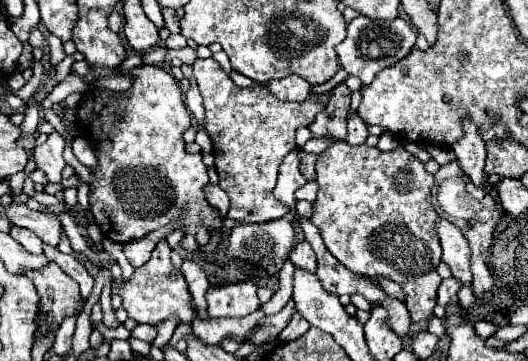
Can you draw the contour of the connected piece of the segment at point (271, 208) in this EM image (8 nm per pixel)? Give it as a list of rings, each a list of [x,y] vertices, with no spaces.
[[[197,59],[193,63],[193,73],[203,95],[203,127],[213,141],[219,185],[231,199],[227,217],[241,223],[267,223],[285,217],[289,207],[285,207],[273,195],[281,159],[293,151],[293,147],[297,147],[295,131],[299,127],[309,127],[325,105],[317,99],[305,99],[301,103],[281,101],[263,83],[237,87],[213,59]]]

